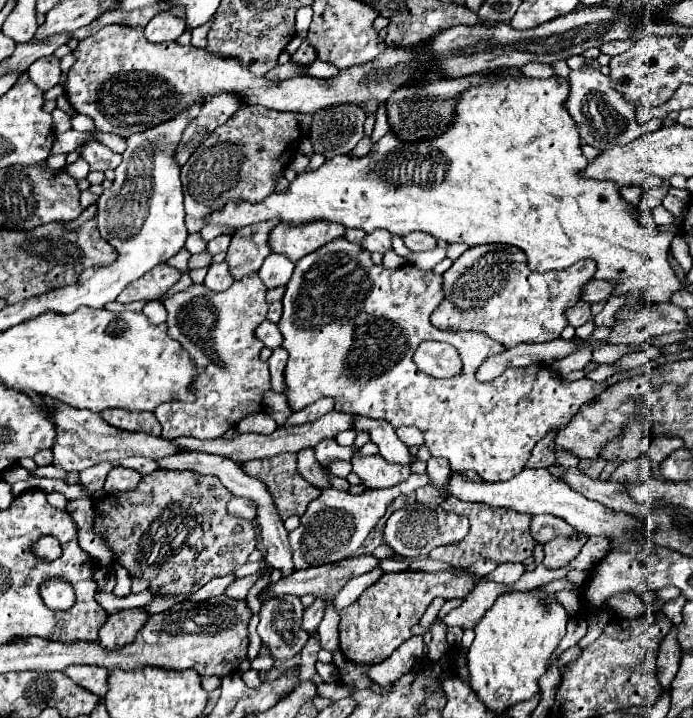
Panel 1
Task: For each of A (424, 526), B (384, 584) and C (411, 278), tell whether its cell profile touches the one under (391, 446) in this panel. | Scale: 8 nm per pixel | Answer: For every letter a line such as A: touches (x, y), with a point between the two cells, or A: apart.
A: apart
B: apart
C: touches (379, 419)

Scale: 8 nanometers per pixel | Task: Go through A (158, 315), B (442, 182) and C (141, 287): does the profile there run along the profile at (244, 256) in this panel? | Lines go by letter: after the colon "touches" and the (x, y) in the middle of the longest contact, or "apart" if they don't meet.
A: apart
B: touches (254, 223)
C: apart

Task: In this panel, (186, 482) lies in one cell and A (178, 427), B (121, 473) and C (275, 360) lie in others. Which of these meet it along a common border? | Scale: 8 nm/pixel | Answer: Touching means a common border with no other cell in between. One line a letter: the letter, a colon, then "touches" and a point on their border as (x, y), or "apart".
A: apart
B: touches (127, 490)
C: apart

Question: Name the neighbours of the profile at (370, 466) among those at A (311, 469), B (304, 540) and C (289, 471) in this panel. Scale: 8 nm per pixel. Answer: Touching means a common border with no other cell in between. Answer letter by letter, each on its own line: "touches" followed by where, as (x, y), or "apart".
A: apart
B: touches (389, 487)
C: apart

